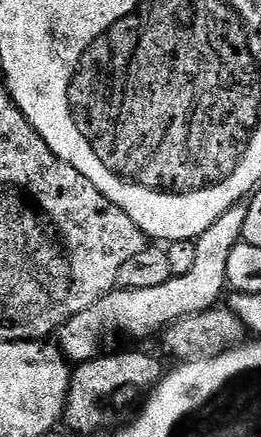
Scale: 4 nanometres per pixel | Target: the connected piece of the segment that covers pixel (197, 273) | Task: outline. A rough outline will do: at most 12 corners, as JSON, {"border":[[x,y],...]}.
{"border":[[245,205],[196,239],[190,272],[115,288],[56,334],[71,363],[117,330],[159,333],[215,309]]}

